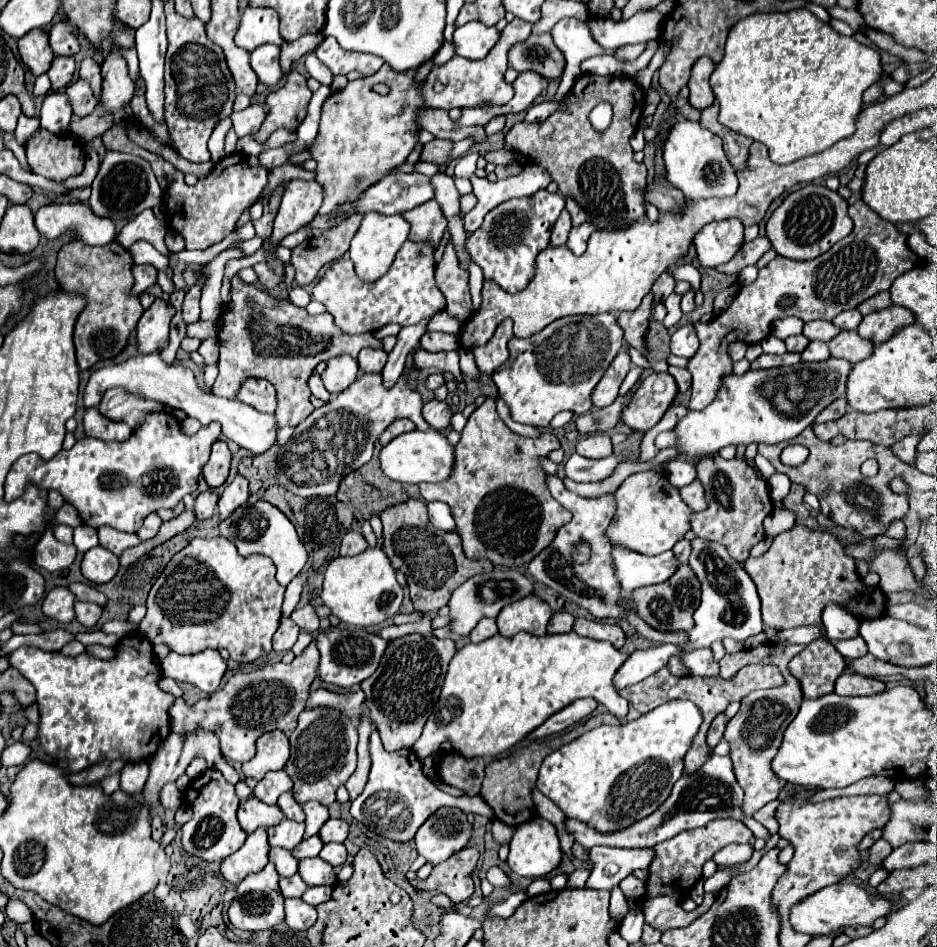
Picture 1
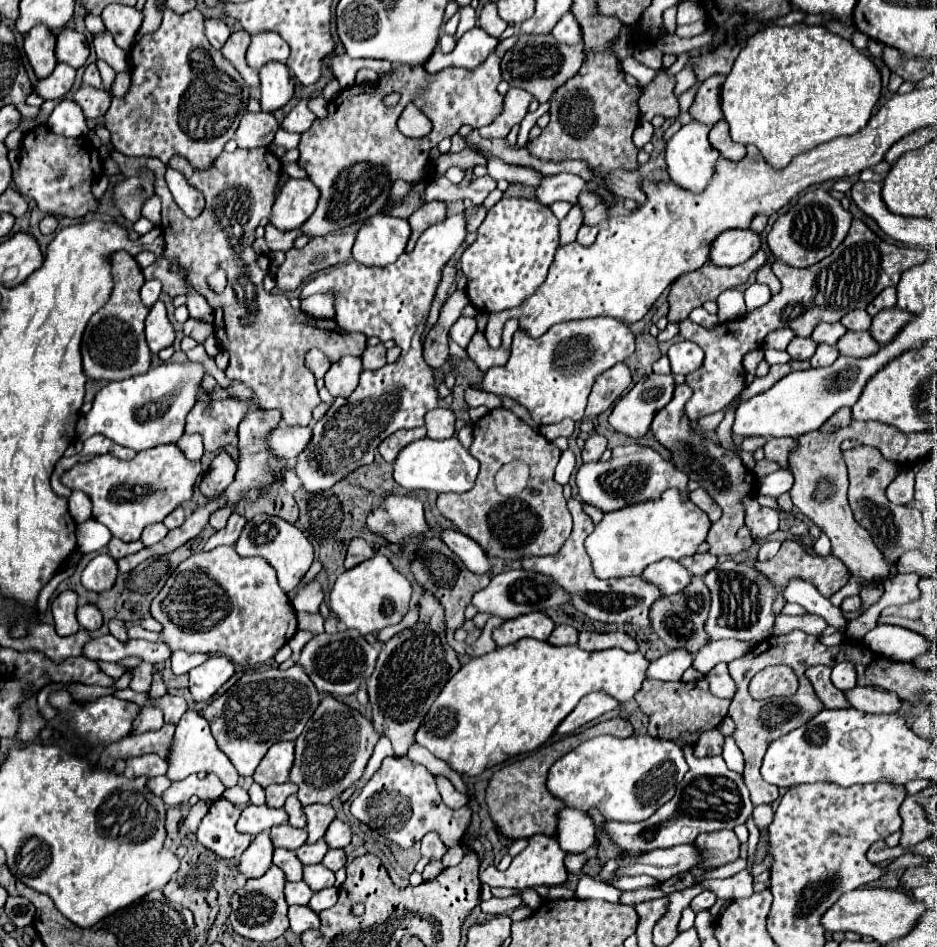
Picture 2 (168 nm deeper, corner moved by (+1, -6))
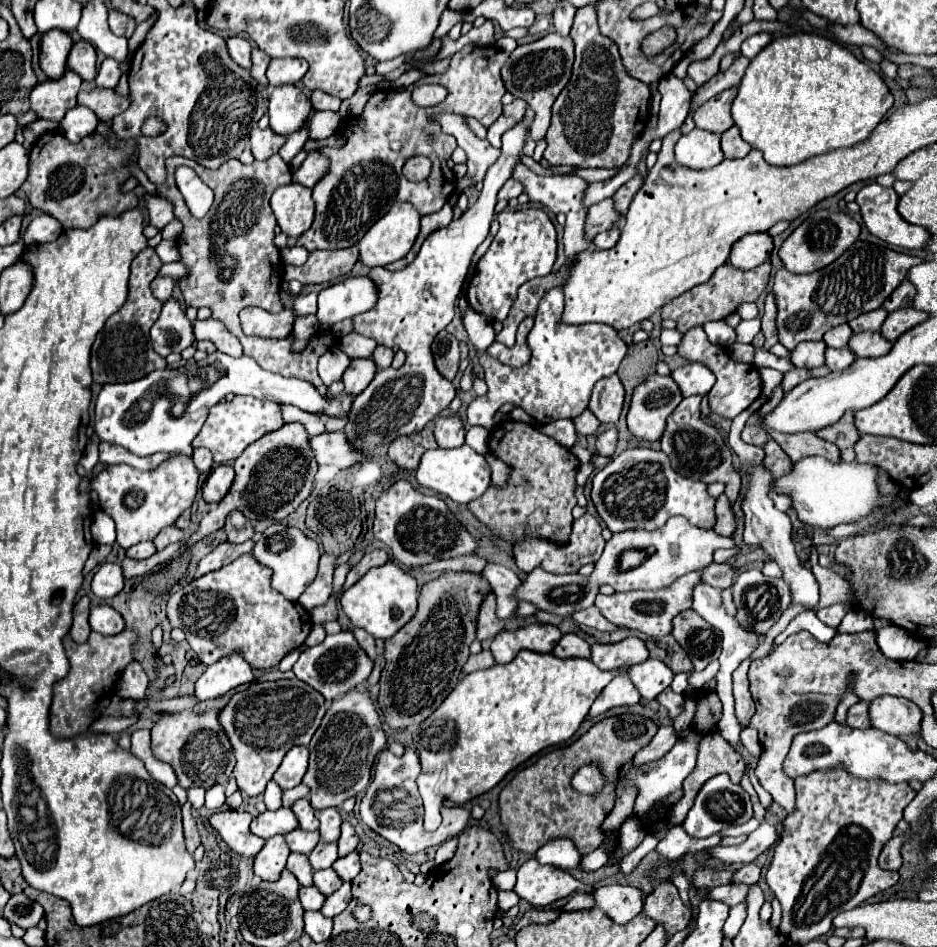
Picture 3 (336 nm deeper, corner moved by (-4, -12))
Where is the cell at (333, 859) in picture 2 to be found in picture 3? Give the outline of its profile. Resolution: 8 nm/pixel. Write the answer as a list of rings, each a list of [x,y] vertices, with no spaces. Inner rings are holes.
[[[350,852],[348,856],[338,858],[338,860],[332,864],[332,870],[336,870],[338,876],[340,876],[344,882],[352,882],[352,880],[358,876],[358,872],[360,872],[358,852]]]

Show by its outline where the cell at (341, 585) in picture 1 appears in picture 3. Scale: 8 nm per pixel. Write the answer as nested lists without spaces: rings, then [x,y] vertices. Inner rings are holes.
[[[386,562],[384,566],[370,568],[354,586],[350,586],[340,596],[342,612],[348,616],[352,626],[364,628],[376,640],[392,638],[404,624],[412,620],[416,614],[416,600],[418,600],[418,584],[416,580],[404,572],[394,562]]]

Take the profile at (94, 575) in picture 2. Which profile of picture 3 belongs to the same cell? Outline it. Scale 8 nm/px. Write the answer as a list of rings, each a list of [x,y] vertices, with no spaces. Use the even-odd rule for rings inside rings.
[[[102,564],[92,578],[92,592],[98,598],[112,598],[124,588],[122,568],[118,564]]]

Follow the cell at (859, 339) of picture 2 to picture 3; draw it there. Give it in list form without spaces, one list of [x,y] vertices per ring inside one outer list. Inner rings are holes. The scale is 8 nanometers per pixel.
[[[860,332],[850,338],[848,348],[856,354],[856,358],[878,358],[888,354],[892,344],[884,340],[880,332]]]

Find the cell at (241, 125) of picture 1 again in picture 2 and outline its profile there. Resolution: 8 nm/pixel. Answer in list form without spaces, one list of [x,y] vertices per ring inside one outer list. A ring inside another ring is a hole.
[[[247,112],[243,114],[239,130],[235,132],[235,142],[239,148],[267,148],[273,142],[277,130],[279,124],[273,114]]]

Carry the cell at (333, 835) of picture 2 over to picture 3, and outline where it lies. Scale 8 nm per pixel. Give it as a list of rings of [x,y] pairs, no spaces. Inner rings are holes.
[[[342,822],[342,834],[338,838],[338,854],[340,856],[350,854],[356,848],[356,844],[358,844],[358,836],[356,836],[352,824],[350,822]]]

